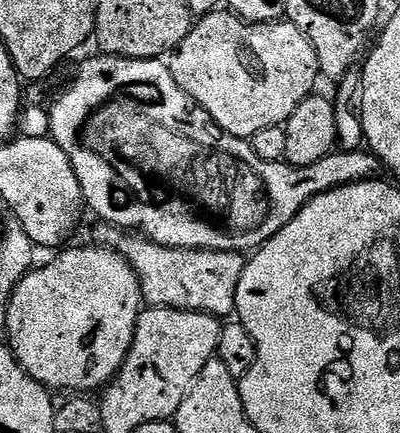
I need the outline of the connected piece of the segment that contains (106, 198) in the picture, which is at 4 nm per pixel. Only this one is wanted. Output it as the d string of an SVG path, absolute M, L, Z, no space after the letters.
M99 56L100 58L92 58L89 62L84 62L80 66L80 75L61 92L56 98L56 103L50 107L50 138L57 142L63 148L69 157L72 159L72 164L75 172L77 172L77 178L81 182L81 192L83 194L83 201L86 203L87 209L93 210L100 218L105 218L108 222L113 222L114 225L120 226L116 228L123 228L128 232L139 232L141 235L147 236L152 241L162 244L163 246L173 246L174 248L182 248L183 250L235 250L237 252L255 252L264 245L265 242L269 242L270 239L275 238L278 232L282 232L282 228L286 228L286 224L290 224L290 220L294 220L294 216L298 216L298 212L303 206L310 204L316 196L322 196L326 192L330 192L338 188L339 186L345 186L351 182L365 182L367 178L377 177L382 170L382 163L375 154L369 152L367 149L361 148L359 150L345 150L341 149L339 152L333 152L327 154L322 160L318 160L314 164L309 166L297 166L295 164L289 164L287 161L282 162L267 162L262 160L262 156L258 156L258 152L254 152L251 141L235 138L233 134L226 133L215 121L204 111L204 107L198 105L192 97L188 95L186 91L178 84L178 80L174 80L172 75L171 65L167 61L160 58L117 58L115 56Z

